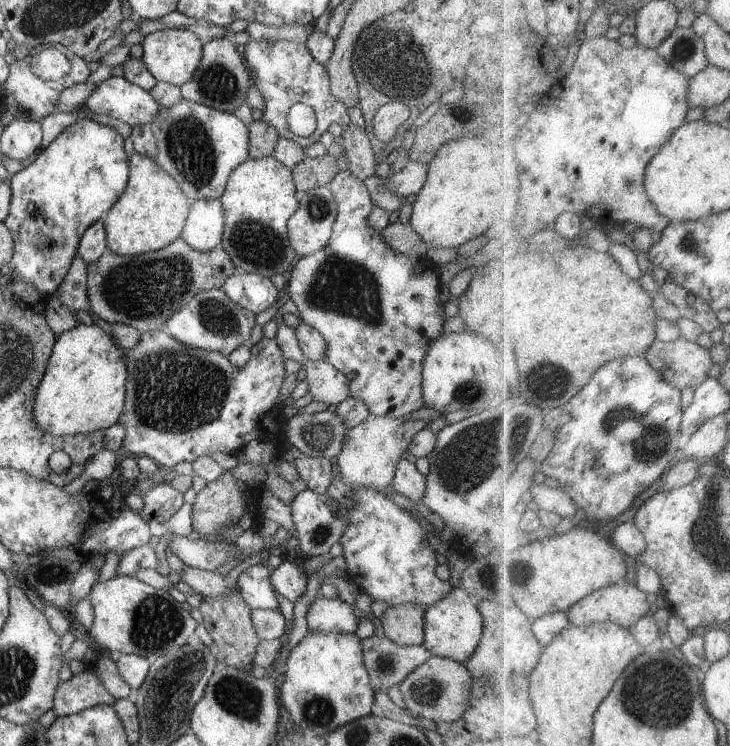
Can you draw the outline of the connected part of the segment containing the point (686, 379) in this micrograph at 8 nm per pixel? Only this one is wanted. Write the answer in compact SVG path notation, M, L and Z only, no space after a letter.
M682 337L667 343L658 340L644 355L663 375L678 388L686 390L706 383L714 368L714 356L710 349Z

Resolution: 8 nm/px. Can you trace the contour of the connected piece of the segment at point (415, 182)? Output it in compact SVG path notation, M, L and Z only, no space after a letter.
M410 160L401 172L390 172L390 178L382 180L388 190L403 198L409 194L418 194L422 190L427 179L428 169L428 164Z

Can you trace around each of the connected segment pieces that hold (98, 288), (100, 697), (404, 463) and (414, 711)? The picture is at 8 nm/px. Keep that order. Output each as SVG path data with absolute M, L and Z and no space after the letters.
M180 236L163 249L143 255L122 256L106 250L98 260L87 264L87 297L92 312L102 320L131 326L140 333L152 332L163 329L165 322L200 291L221 289L226 279L237 272L221 244L211 251L200 252L188 246Z
M86 666L83 672L72 675L65 682L61 681L56 687L53 710L58 717L76 714L97 705L112 706L117 701L102 684L93 666Z
M403 459L396 467L392 488L416 504L422 504L426 488L425 477L414 462Z
M431 655L424 664L399 684L399 688L406 701L406 713L410 716L422 716L434 720L438 725L452 723L457 721L468 708L472 675L464 664L458 661Z

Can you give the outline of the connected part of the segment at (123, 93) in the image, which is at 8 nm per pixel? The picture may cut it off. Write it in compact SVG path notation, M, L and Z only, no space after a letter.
M110 77L85 100L85 105L98 114L105 114L132 127L151 123L161 106L149 91L132 84L126 77Z

